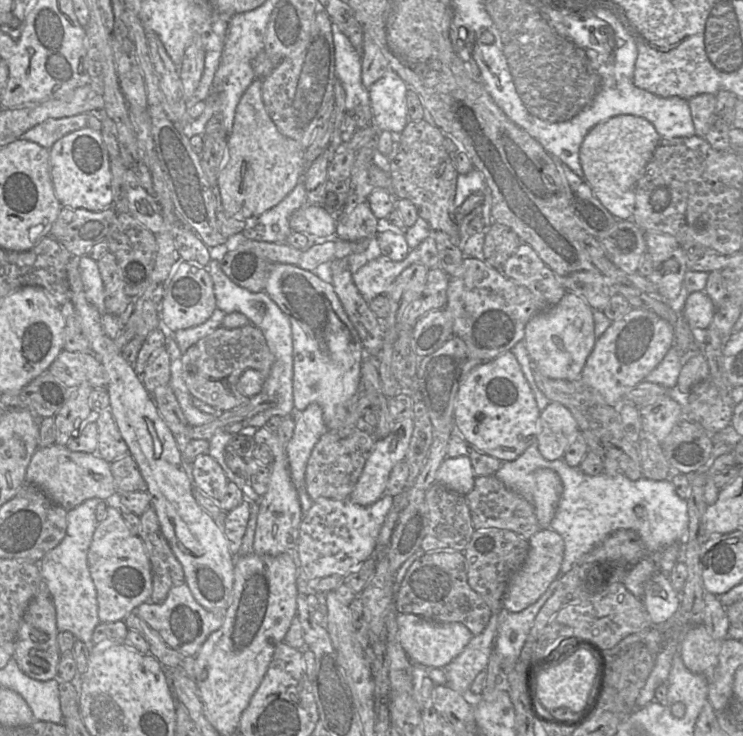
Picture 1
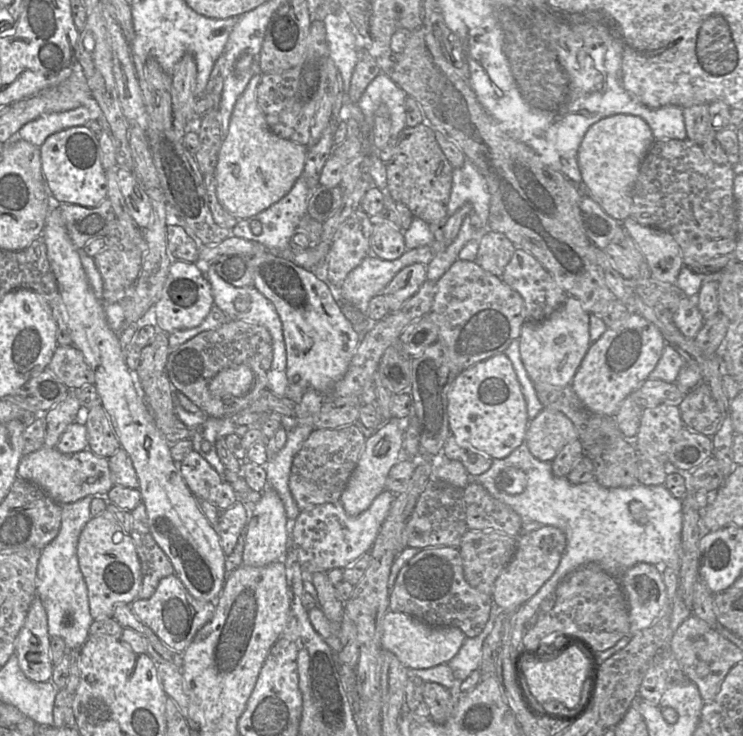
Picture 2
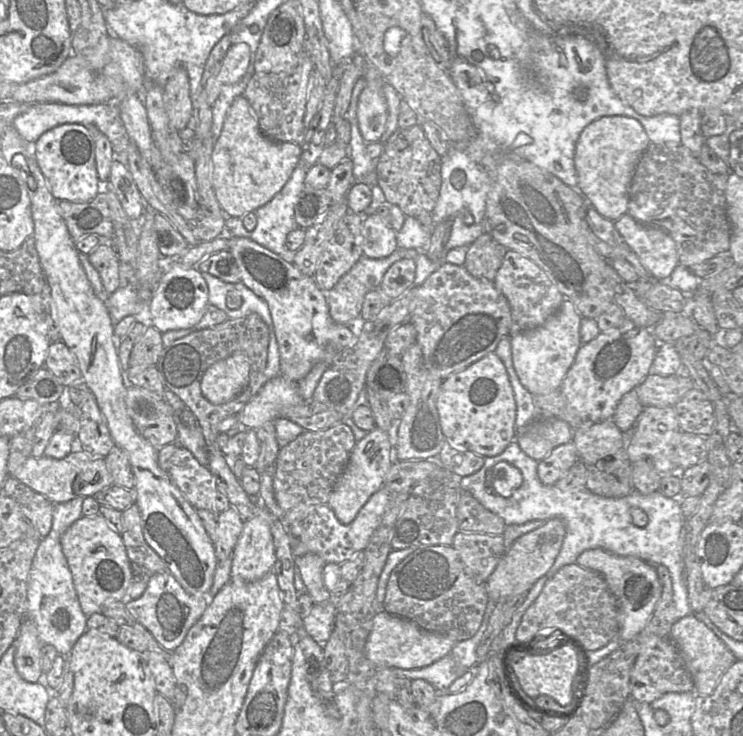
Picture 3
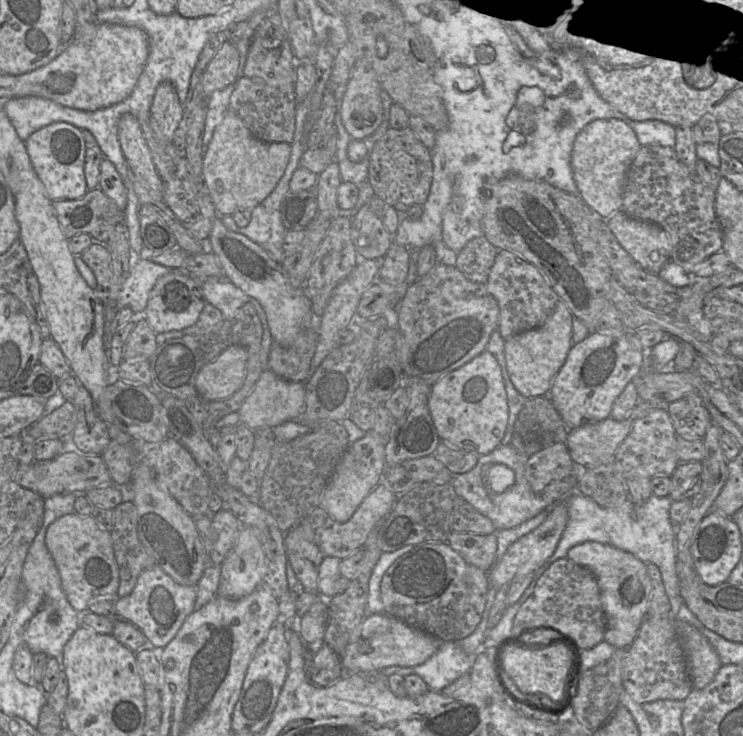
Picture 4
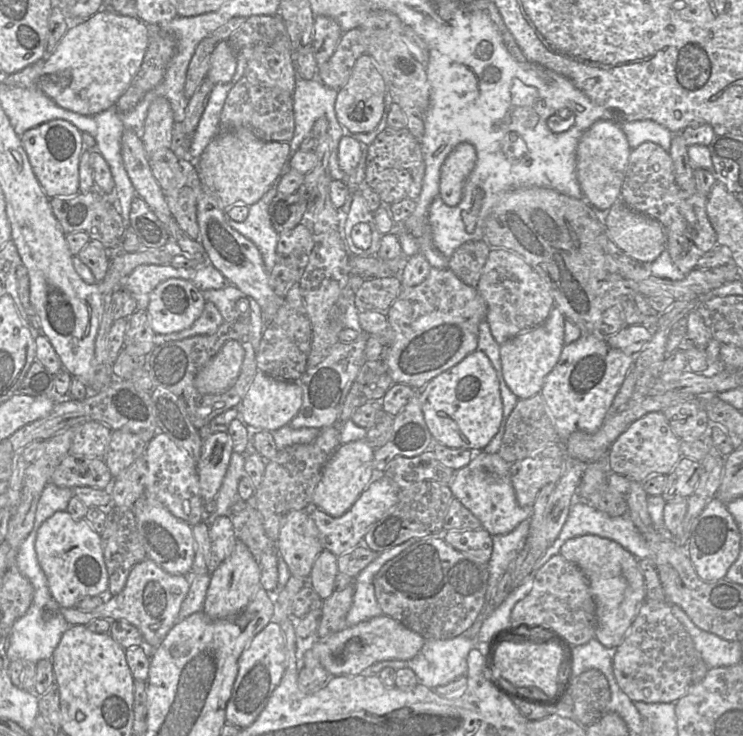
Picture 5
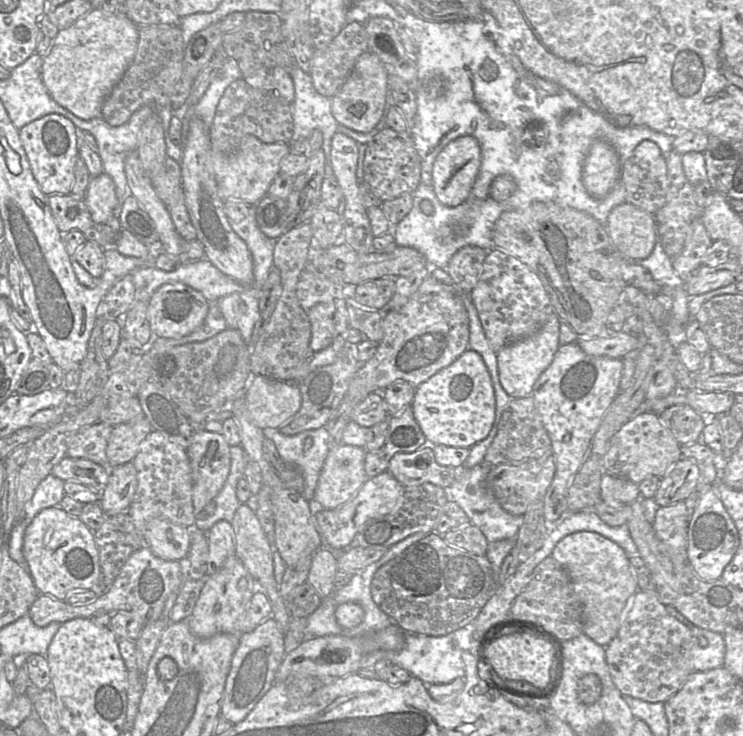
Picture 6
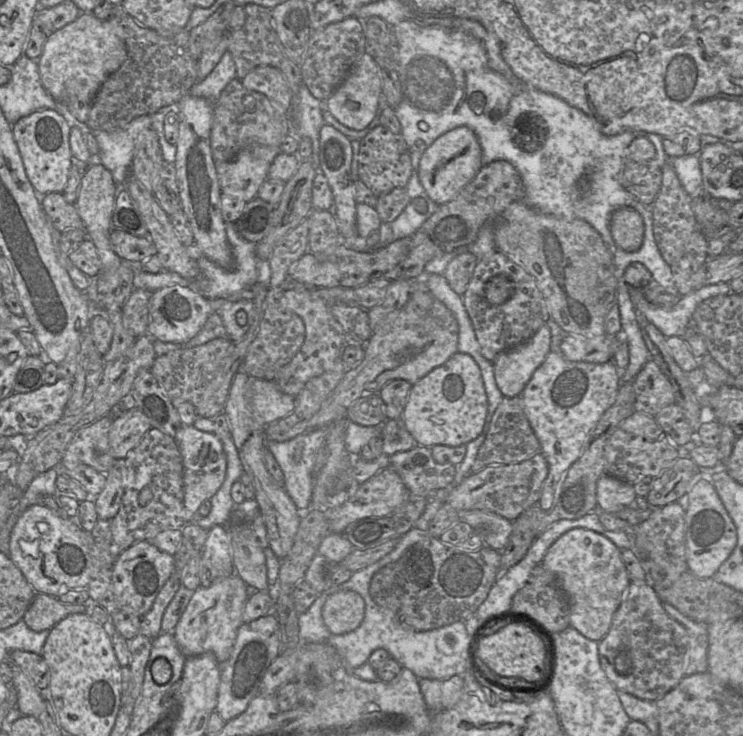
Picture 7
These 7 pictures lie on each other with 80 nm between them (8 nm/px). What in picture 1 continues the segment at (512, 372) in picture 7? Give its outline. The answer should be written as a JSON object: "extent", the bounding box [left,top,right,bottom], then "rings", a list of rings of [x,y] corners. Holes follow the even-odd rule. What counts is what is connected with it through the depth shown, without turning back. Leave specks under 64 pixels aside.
{"extent":[523,292,597,379],"rings":[[[567,292],[555,306],[536,313],[528,321],[523,340],[538,373],[552,379],[580,378],[597,340],[593,312],[594,310],[582,297]]]}

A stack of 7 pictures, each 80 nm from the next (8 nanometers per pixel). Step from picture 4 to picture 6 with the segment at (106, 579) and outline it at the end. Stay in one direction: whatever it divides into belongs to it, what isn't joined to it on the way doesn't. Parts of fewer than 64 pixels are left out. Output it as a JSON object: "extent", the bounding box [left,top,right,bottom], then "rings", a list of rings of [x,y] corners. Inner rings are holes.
{"extent":[22,506,108,601],"rings":[[[60,506],[45,508],[33,518],[25,529],[22,550],[27,571],[41,594],[64,601],[71,590],[92,590],[100,596],[108,589],[102,584],[94,532]]]}

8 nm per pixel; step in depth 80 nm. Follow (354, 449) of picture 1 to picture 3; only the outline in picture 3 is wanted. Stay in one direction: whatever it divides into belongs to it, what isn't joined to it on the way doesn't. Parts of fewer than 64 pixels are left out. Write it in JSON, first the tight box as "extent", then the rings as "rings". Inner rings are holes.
{"extent":[273,423,356,527],"rings":[[[338,423],[324,430],[305,430],[280,448],[273,465],[273,489],[276,501],[284,512],[281,521],[284,527],[304,519],[316,506],[328,503],[356,443],[351,428]]]}

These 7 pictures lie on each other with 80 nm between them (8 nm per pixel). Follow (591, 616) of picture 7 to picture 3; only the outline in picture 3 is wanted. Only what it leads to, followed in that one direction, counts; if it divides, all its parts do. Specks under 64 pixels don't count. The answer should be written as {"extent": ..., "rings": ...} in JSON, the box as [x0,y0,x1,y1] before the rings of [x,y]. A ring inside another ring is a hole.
{"extent":[576,548,661,642],"rings":[[[601,548],[582,552],[576,563],[596,571],[606,581],[620,614],[619,638],[628,642],[646,627],[661,596],[661,583],[655,565],[633,556],[619,556]]]}

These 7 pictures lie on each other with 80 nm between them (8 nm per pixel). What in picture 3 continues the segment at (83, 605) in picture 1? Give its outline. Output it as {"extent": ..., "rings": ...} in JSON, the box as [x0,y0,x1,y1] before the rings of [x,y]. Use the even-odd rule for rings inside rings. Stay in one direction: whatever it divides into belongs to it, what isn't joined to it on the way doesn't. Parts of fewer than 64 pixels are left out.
{"extent":[26,496,87,656],"rings":[[[80,496],[53,505],[51,530],[41,539],[28,575],[26,618],[35,623],[41,644],[54,646],[58,655],[62,656],[69,655],[76,641],[87,630],[87,616],[81,609],[60,543],[61,535],[82,517],[84,498]]]}

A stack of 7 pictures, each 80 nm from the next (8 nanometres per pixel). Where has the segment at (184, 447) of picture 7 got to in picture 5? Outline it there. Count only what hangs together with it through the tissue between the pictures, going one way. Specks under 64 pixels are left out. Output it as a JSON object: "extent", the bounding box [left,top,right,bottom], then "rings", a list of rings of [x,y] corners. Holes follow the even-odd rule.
{"extent":[196,432,232,501],"rings":[[[226,432],[211,433],[203,439],[201,455],[196,462],[203,501],[215,498],[226,474],[232,452],[231,438]]]}

